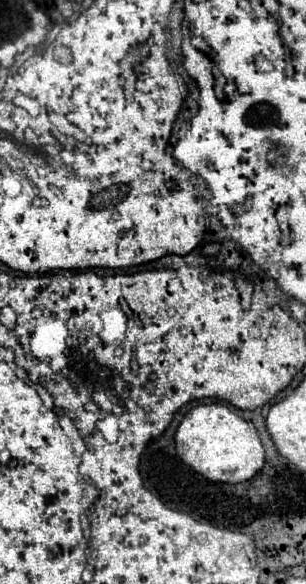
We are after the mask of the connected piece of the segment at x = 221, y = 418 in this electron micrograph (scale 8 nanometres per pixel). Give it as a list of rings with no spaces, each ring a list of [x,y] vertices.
[[[199,404],[191,408],[177,428],[175,446],[177,456],[211,482],[239,484],[251,480],[265,466],[265,448],[257,428],[225,404]]]

